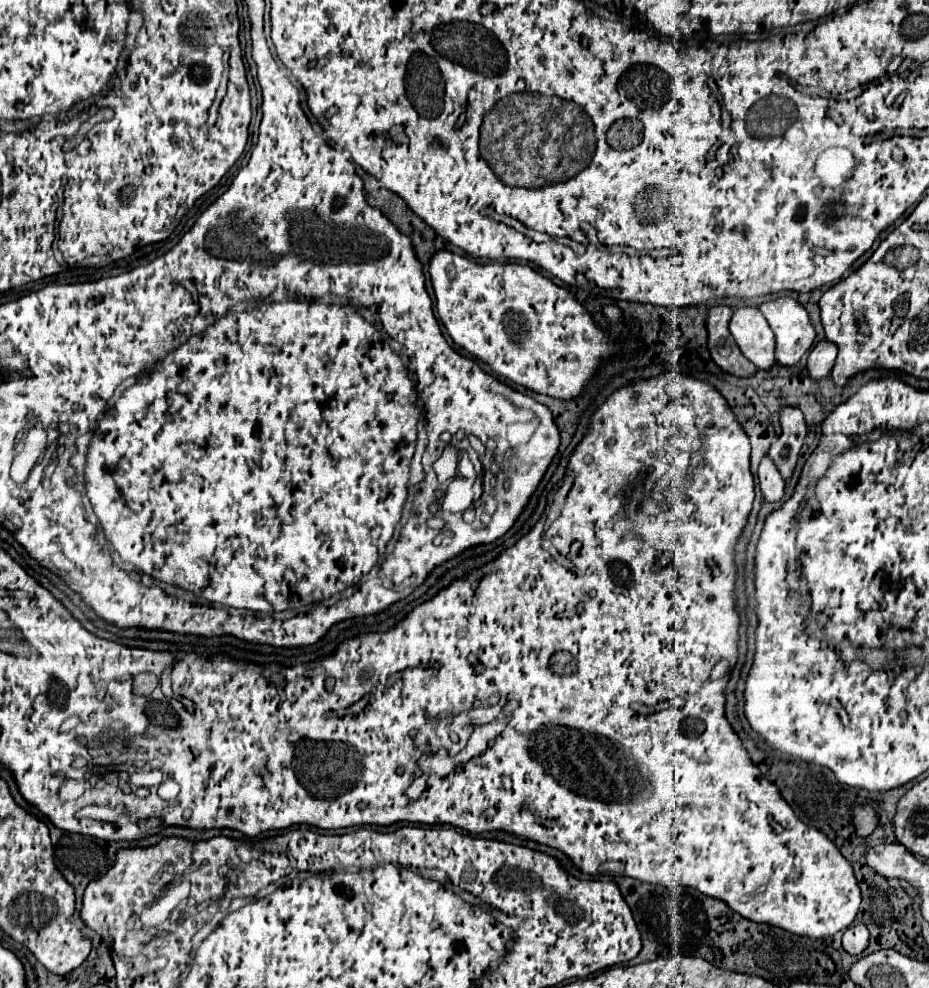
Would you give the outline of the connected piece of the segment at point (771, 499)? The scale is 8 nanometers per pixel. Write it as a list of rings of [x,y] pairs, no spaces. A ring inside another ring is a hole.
[[[763,457],[759,465],[759,487],[767,503],[777,503],[785,495],[785,481],[769,457]]]

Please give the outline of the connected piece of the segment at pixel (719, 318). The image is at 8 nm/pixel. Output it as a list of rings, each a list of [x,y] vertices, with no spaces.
[[[725,305],[709,309],[707,331],[709,331],[711,359],[725,373],[731,373],[737,377],[753,377],[757,373],[757,367],[741,355],[737,343],[733,341],[733,337],[729,333],[731,315],[733,315],[733,311]]]

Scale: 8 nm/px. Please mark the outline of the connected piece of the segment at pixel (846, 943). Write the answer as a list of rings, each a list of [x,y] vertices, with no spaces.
[[[853,925],[843,935],[843,949],[849,955],[861,955],[869,945],[869,931],[865,925]]]

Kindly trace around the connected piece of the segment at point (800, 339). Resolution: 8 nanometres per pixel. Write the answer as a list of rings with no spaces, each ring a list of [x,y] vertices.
[[[777,297],[759,305],[759,311],[775,333],[777,363],[795,367],[815,341],[815,329],[805,307],[791,297]]]

